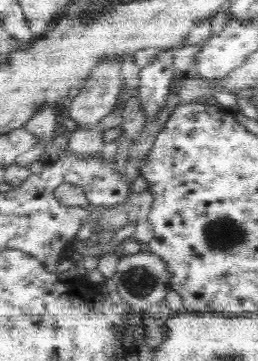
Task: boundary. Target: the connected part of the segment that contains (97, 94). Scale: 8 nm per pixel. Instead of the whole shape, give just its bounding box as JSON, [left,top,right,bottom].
[68,58,123,130]

